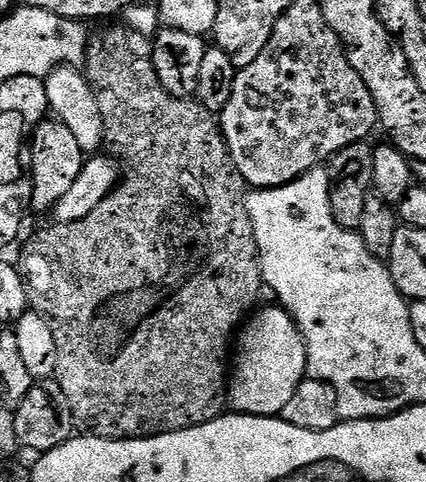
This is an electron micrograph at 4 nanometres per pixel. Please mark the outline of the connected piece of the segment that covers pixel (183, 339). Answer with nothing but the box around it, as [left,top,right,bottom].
[18,26,264,440]

